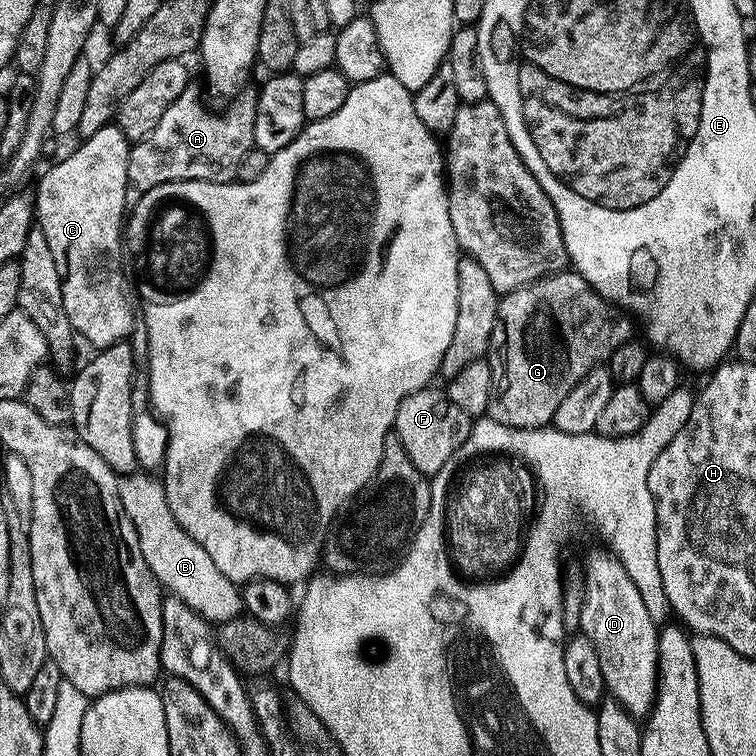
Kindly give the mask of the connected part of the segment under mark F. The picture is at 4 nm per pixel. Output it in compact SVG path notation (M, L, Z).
M429 386L420 388L417 392L412 392L404 397L396 411L394 434L402 442L402 446L410 454L410 460L418 466L418 470L422 470L422 474L426 477L435 478L448 463L453 463L458 446L462 446L466 442L473 423L473 417L468 416L466 410L462 410L461 407L454 406L454 402L450 402L447 391L440 389L439 392L436 386Z

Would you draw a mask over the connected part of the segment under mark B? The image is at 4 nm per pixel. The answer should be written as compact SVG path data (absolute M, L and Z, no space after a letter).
M124 474L118 480L118 498L138 534L142 554L156 579L171 595L182 598L209 622L234 620L242 612L242 592L210 562L210 554L178 526L168 505L164 485L152 474Z

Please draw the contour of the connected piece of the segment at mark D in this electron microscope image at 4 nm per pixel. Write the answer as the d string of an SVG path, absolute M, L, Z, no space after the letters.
M600 548L594 549L584 564L584 605L580 608L579 631L588 636L594 650L598 650L598 666L602 666L605 689L629 714L644 718L656 700L658 624L650 610L646 610L646 602L642 602L634 578L626 574L626 566L611 552Z

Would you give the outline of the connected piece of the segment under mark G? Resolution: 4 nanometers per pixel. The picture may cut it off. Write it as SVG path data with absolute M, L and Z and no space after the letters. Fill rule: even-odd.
M574 270L551 272L532 284L503 293L496 306L496 325L490 338L488 365L492 367L492 397L487 415L511 428L543 428L552 424L554 410L590 370L601 367L626 341L633 339L633 317L608 303Z

